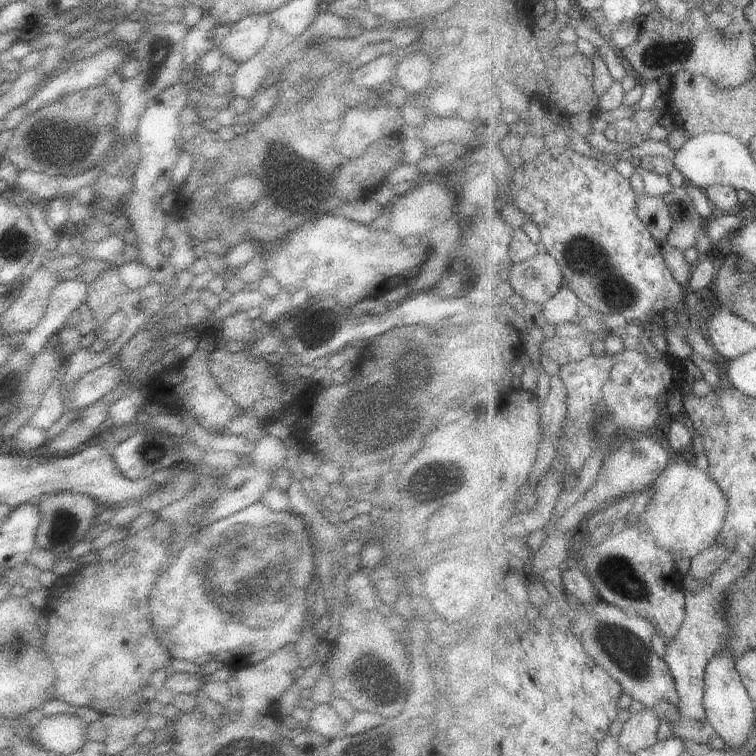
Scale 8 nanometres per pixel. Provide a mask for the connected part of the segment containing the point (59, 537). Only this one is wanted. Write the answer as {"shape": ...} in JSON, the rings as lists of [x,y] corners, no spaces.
{"shape":[[[47,493],[37,500],[41,520],[36,532],[36,546],[51,550],[57,556],[65,556],[77,542],[84,538],[85,532],[93,527],[101,506],[91,496],[81,493]]]}

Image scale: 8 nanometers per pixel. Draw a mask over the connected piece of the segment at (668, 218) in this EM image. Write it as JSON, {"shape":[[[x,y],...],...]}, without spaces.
{"shape":[[[647,193],[640,194],[637,198],[637,214],[639,218],[654,233],[655,238],[661,243],[669,241],[674,232],[674,220],[663,197],[649,196]]]}

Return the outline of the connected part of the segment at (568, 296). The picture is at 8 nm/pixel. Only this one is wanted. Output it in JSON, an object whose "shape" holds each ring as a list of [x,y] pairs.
{"shape":[[[563,286],[542,307],[548,324],[573,324],[578,322],[577,314],[583,310],[583,301],[573,289]]]}

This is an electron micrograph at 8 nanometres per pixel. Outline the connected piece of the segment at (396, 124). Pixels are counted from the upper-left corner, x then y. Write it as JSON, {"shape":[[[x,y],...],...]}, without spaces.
{"shape":[[[388,100],[380,103],[375,110],[357,106],[357,110],[351,108],[342,118],[335,146],[345,158],[357,159],[370,146],[371,140],[396,132],[402,124],[399,110],[393,110]]]}

